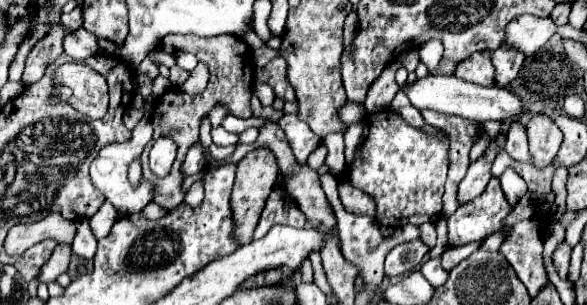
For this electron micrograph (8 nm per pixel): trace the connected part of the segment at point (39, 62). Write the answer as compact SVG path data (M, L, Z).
M48 23L48 33L36 43L36 47L26 57L26 69L22 75L23 84L32 84L42 79L46 67L62 55L64 35L66 33L62 23Z

